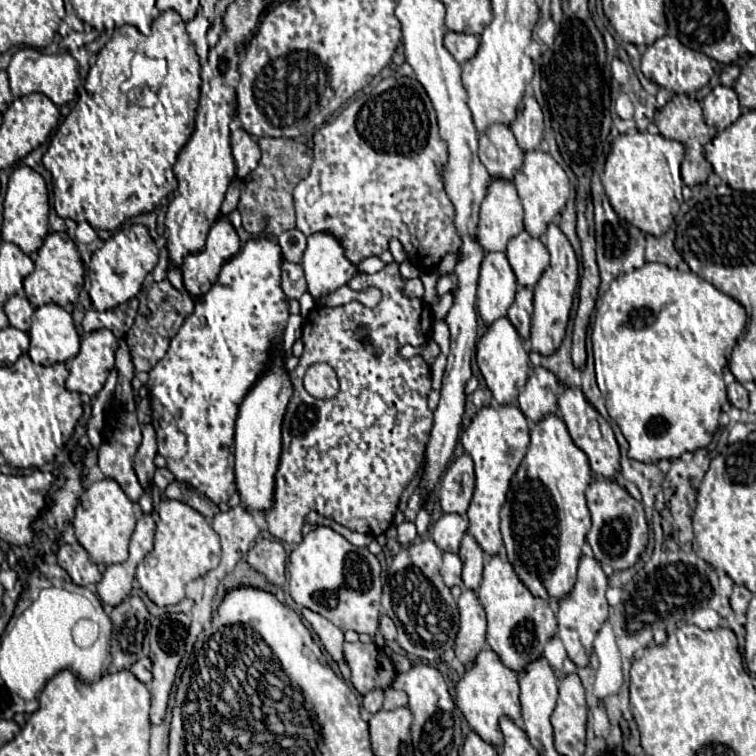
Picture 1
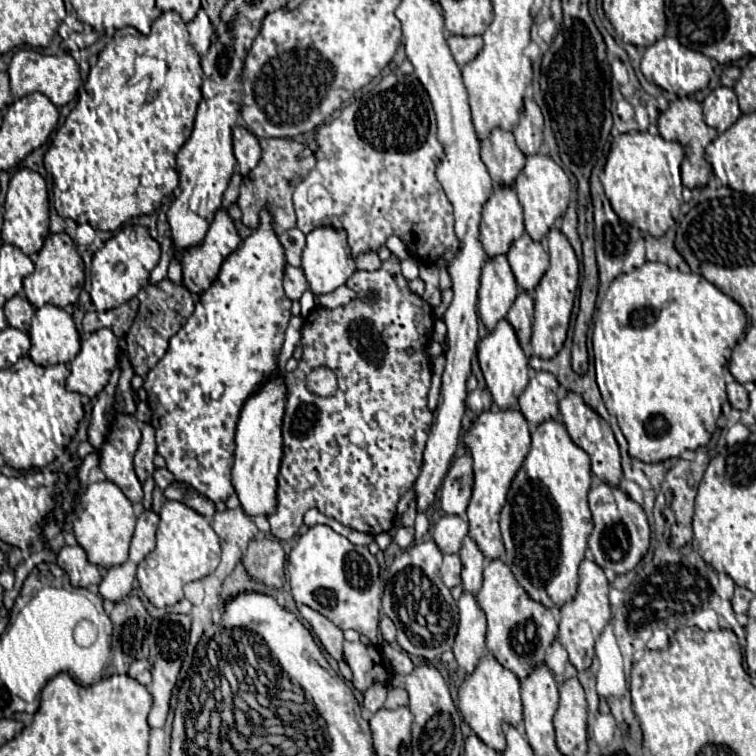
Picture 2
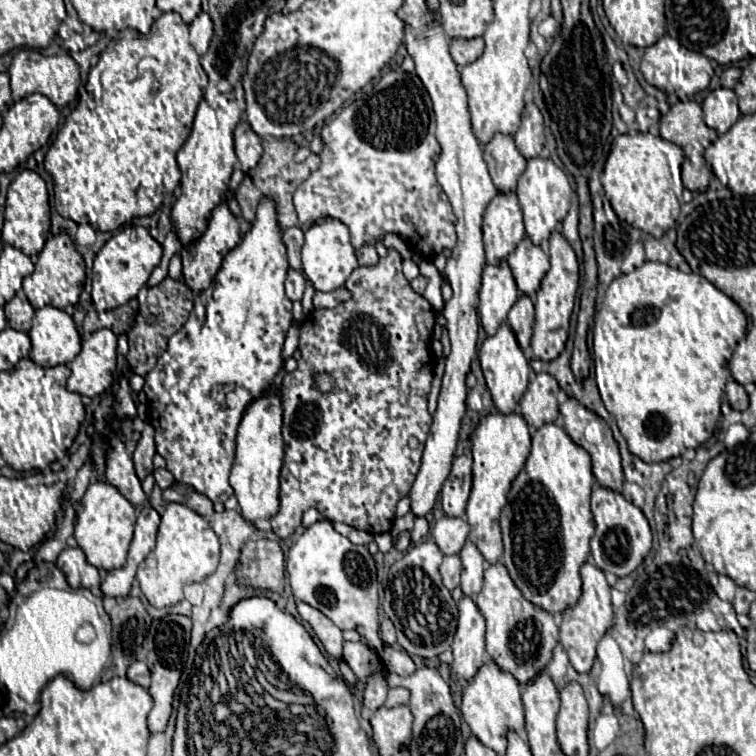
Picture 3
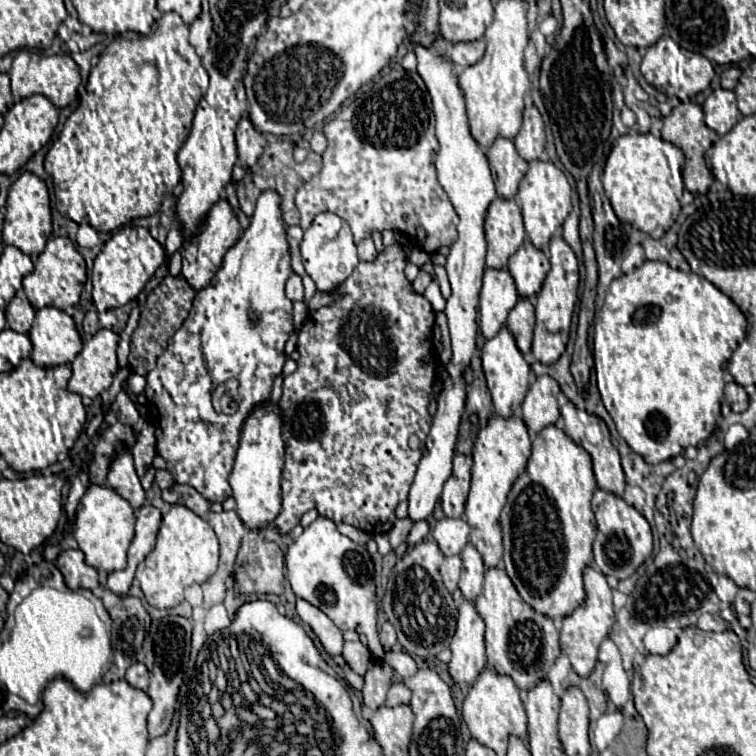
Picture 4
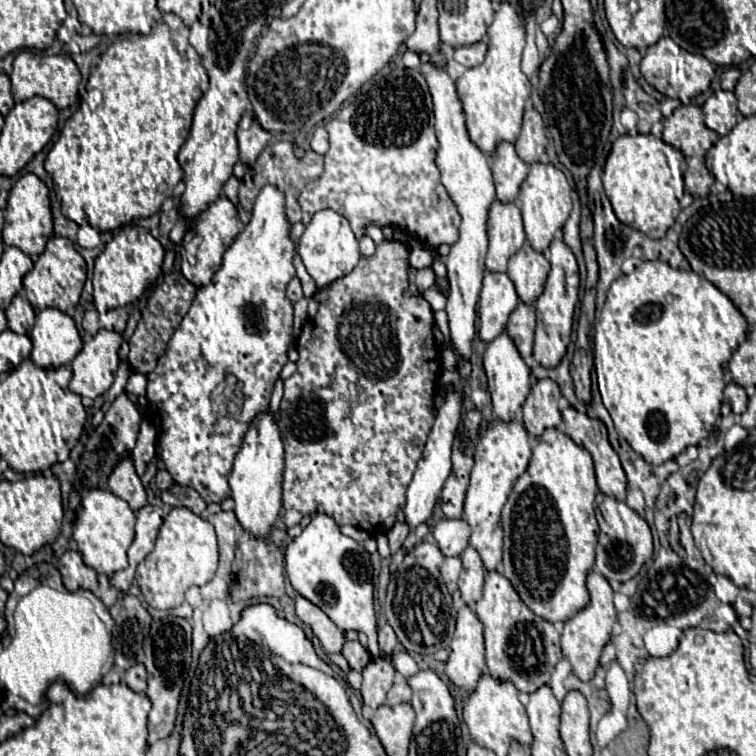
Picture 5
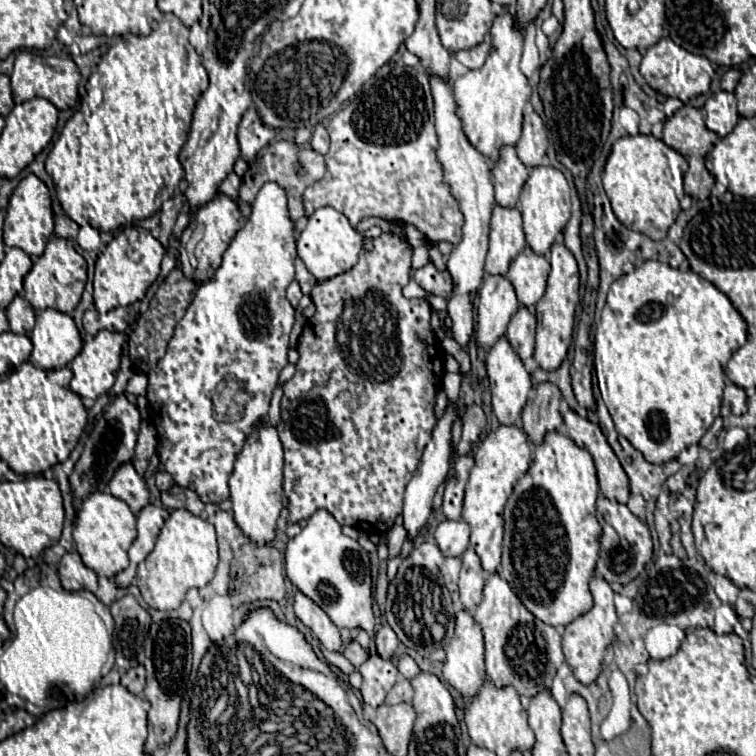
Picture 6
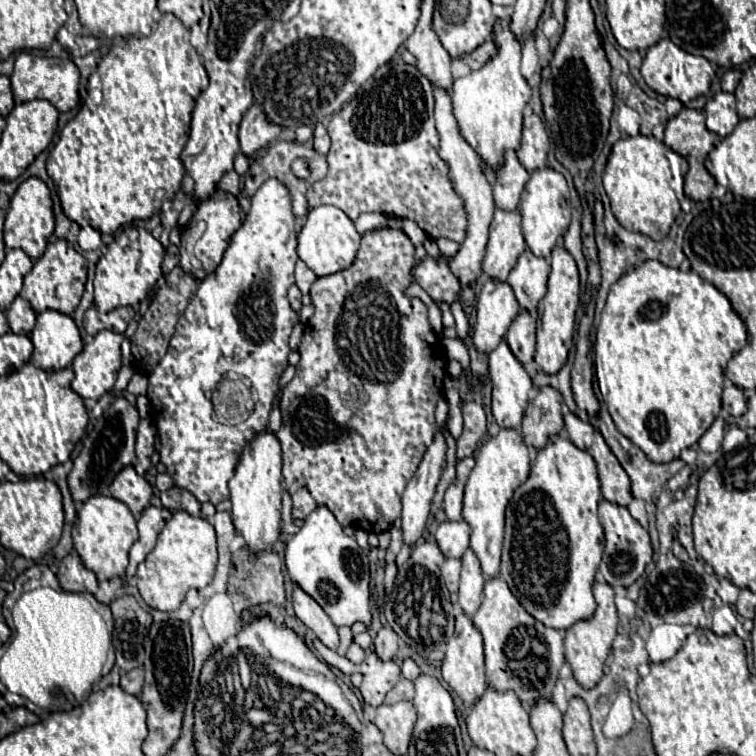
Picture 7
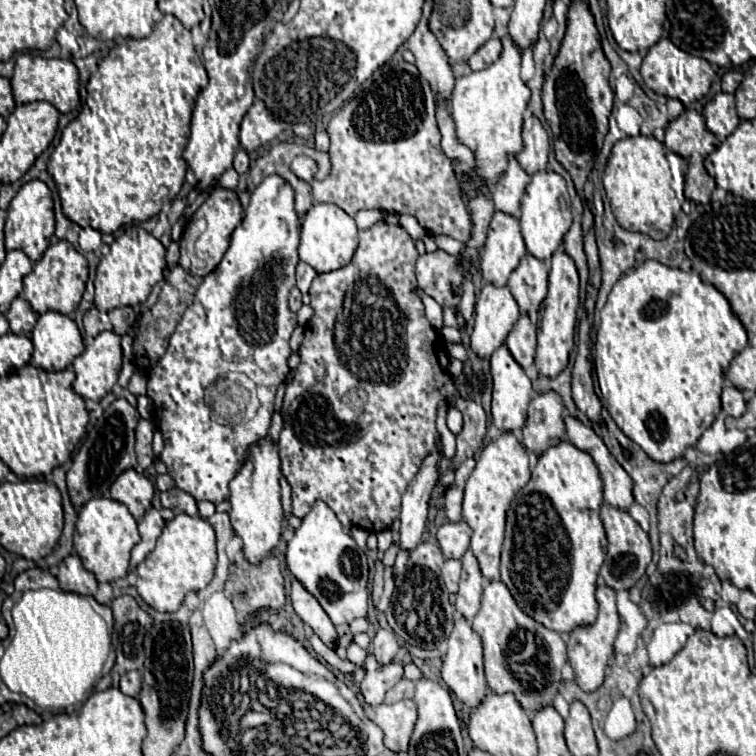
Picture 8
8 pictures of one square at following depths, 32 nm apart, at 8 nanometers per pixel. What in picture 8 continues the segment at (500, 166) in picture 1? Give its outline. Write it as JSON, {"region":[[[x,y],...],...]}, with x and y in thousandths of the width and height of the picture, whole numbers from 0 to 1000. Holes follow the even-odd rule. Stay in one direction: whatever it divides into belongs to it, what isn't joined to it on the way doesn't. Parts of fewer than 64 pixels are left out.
{"region":[[[675,206],[669,228],[651,246],[651,265],[653,265],[656,278],[664,278],[669,283],[685,283],[688,280],[688,262],[693,257],[698,238],[701,238],[701,233],[685,217],[683,206]]]}

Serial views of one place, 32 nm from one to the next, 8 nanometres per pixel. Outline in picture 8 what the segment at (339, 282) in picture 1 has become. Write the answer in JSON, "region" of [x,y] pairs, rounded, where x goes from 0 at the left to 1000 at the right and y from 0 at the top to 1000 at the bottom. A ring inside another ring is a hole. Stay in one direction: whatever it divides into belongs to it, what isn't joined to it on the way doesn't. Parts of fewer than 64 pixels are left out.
{"region":[[[418,270],[405,280],[399,307],[397,307],[394,336],[397,336],[397,344],[410,349],[421,362],[460,352],[468,341],[471,328],[474,328],[471,296],[452,275],[442,270]]]}

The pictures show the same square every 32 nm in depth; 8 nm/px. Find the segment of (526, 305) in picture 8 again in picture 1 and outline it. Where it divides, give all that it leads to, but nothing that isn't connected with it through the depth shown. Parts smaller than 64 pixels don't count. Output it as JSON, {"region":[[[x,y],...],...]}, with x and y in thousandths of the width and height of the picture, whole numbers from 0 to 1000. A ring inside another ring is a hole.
{"region":[[[690,304],[672,320],[669,339],[685,368],[685,376],[696,381],[704,381],[714,370],[728,344],[728,336],[717,317],[701,312],[696,304]]]}

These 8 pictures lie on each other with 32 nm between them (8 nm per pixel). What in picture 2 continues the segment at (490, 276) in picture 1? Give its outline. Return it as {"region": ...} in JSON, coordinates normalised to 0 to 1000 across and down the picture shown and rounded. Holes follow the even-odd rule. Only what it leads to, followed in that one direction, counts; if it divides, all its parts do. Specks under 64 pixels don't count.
{"region":[[[669,339],[643,341],[635,362],[632,415],[646,437],[651,437],[659,423],[669,421],[669,413],[680,402],[683,389],[685,376]]]}

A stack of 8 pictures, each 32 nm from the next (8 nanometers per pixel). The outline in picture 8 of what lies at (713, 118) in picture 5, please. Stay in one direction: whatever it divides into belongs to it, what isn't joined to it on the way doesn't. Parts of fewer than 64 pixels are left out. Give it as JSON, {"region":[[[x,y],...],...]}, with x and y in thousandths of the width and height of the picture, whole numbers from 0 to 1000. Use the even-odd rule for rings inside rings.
{"region":[[[950,122],[934,140],[931,140],[931,159],[942,177],[947,177],[952,185],[966,180],[971,169],[979,164],[979,156],[974,151],[974,132],[971,124]]]}

